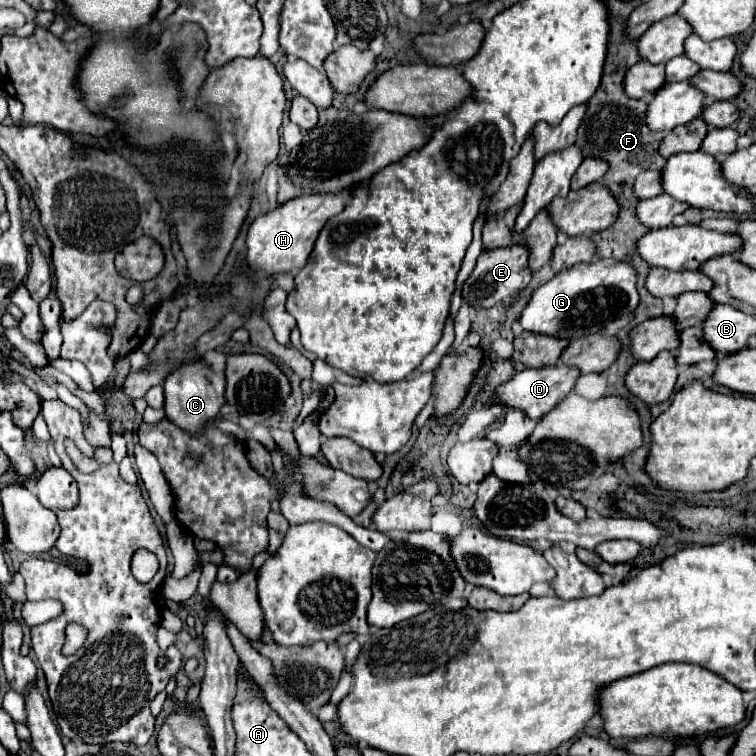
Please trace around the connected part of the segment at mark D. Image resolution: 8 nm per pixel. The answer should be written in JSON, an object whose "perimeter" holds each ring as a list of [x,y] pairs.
{"perimeter":[[[555,365],[555,367],[541,367],[541,369],[527,369],[517,373],[511,381],[503,383],[497,391],[495,397],[501,405],[507,407],[517,407],[527,413],[531,419],[539,419],[545,413],[549,413],[559,401],[563,401],[575,387],[579,379],[579,369],[567,367],[567,365]]]}

